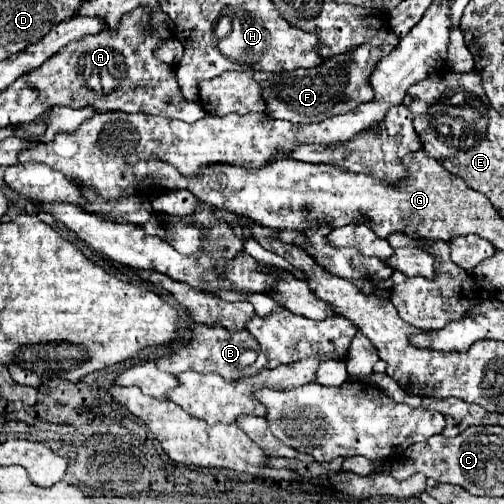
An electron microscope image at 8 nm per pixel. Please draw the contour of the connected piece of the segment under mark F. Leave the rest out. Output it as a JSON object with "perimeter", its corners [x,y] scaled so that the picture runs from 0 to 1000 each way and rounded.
{"perimeter":[[[722,87],[706,99],[694,99],[675,111],[651,115],[643,127],[627,135],[591,135],[579,143],[556,143],[540,163],[520,163],[520,194],[528,198],[528,226],[544,238],[571,238],[583,246],[619,246],[631,238],[647,238],[667,226],[698,222],[710,206],[734,202],[742,183],[730,167],[734,143],[742,143],[750,119],[774,99],[774,87],[742,91]]]}

